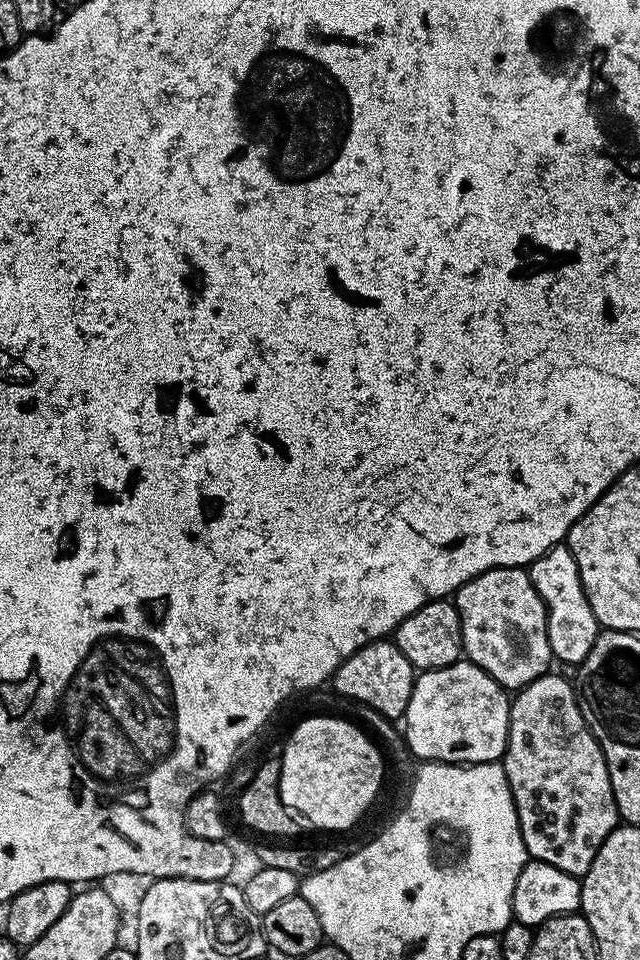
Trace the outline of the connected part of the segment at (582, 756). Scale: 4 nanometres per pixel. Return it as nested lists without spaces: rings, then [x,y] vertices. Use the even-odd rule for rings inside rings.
[[[545,674],[540,676],[534,682],[527,684],[525,688],[519,689],[511,697],[510,707],[508,709],[508,747],[504,750],[502,763],[504,773],[508,779],[508,785],[512,791],[512,797],[514,798],[522,842],[526,846],[529,857],[534,860],[546,862],[550,866],[558,866],[558,870],[562,870],[571,876],[582,878],[590,870],[590,866],[594,862],[594,858],[598,854],[602,842],[606,842],[606,838],[621,823],[621,819],[618,814],[618,806],[614,802],[614,790],[610,786],[610,774],[606,770],[606,758],[602,754],[602,750],[598,746],[594,734],[590,734],[590,730],[586,726],[586,718],[582,718],[582,710],[578,710],[576,689],[573,681],[569,677],[567,680],[564,676],[552,675]]]

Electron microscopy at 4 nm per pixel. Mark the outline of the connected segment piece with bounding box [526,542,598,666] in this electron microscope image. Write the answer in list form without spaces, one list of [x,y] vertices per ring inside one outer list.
[[[567,543],[553,544],[549,552],[543,552],[538,559],[527,565],[526,571],[548,611],[548,641],[553,657],[564,664],[580,665],[586,654],[590,654],[590,646],[594,646],[598,625],[594,610],[590,610],[590,602],[584,593],[574,554]]]

